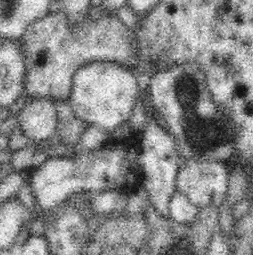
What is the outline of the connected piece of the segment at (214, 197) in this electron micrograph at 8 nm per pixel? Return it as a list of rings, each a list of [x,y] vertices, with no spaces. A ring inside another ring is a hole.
[[[181,159],[177,191],[199,209],[221,207],[229,191],[229,165],[221,161]]]

